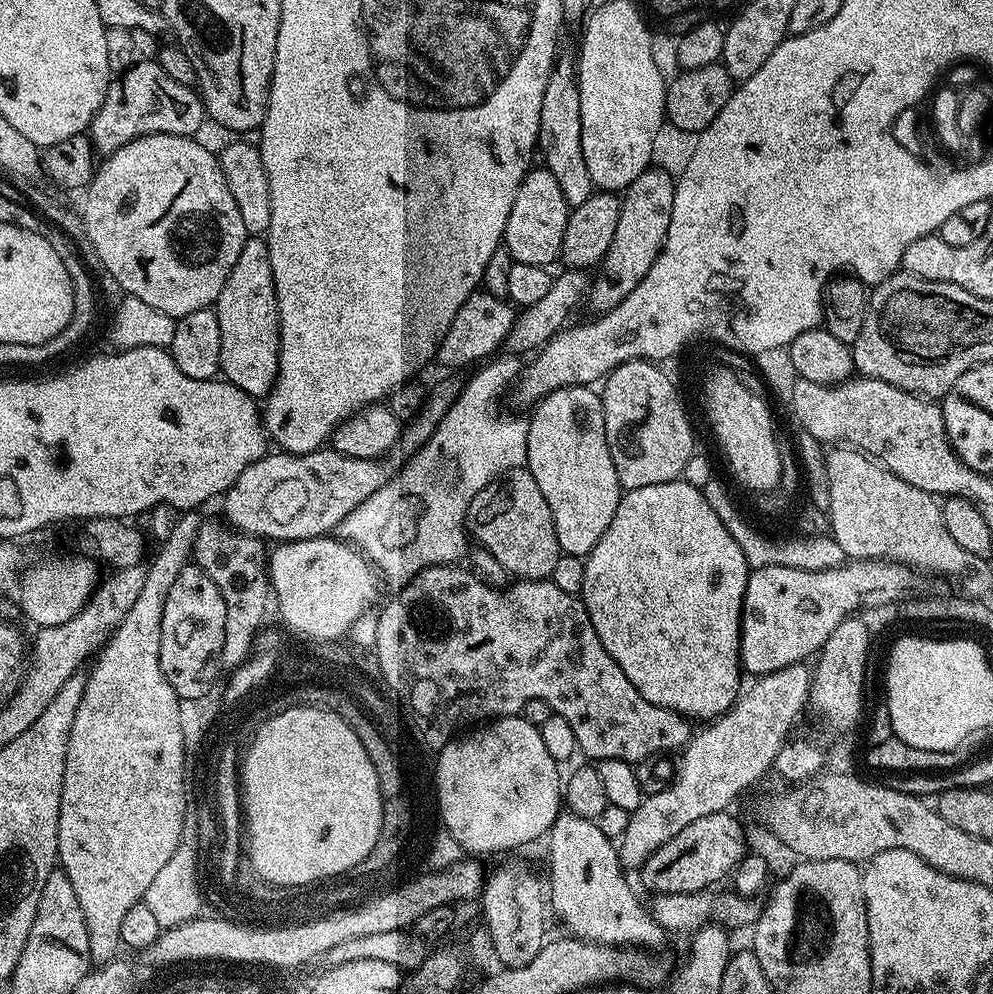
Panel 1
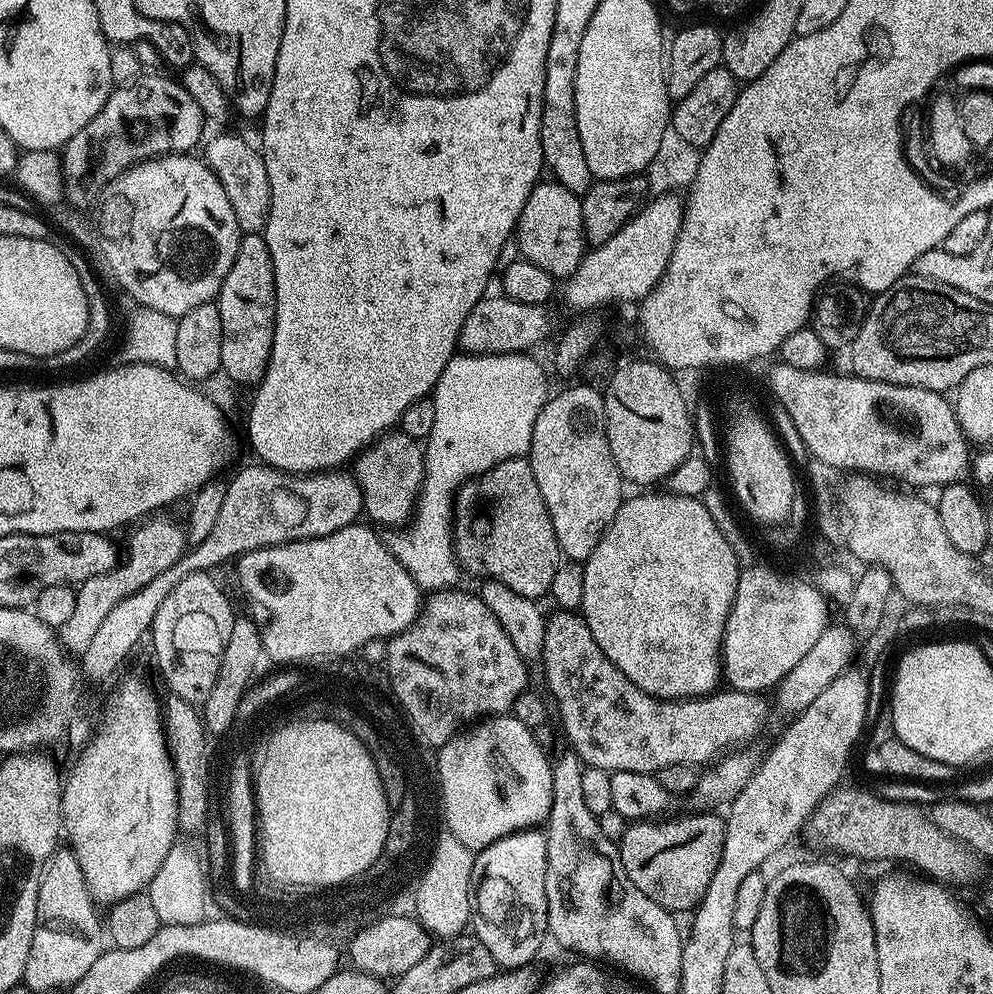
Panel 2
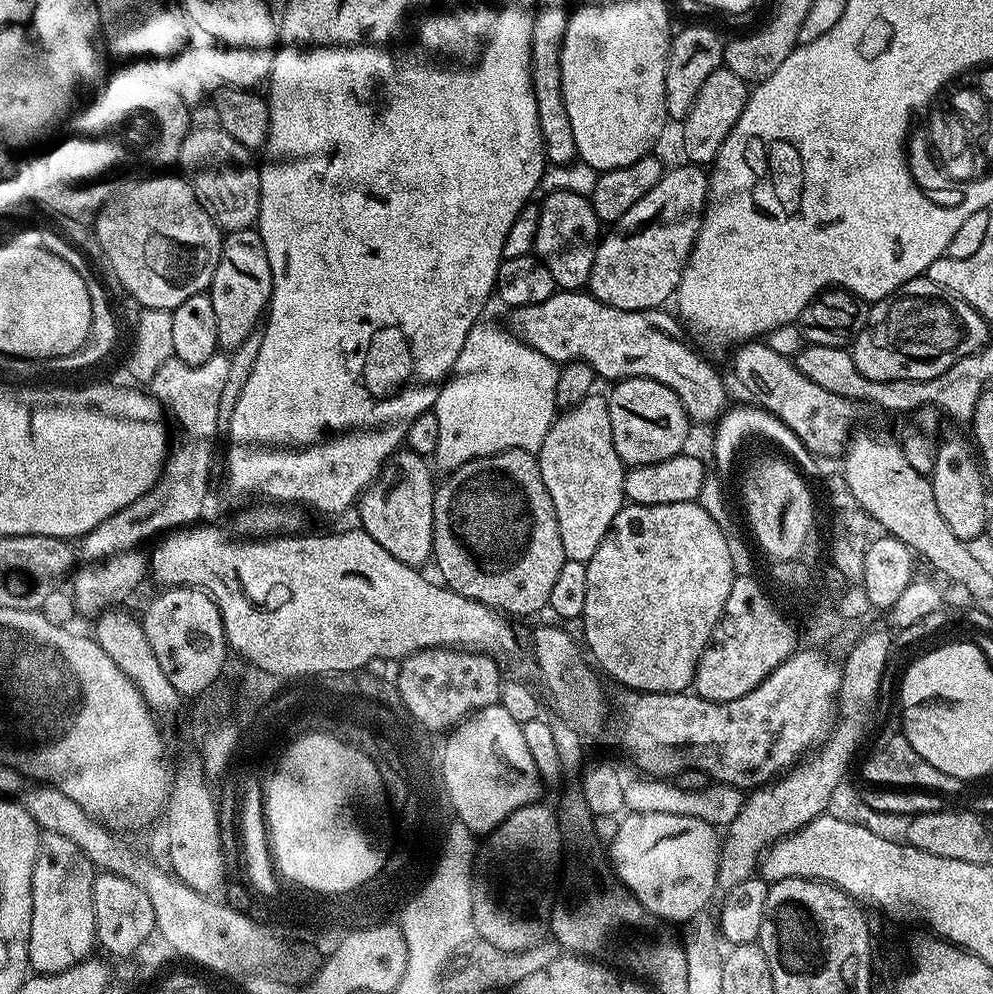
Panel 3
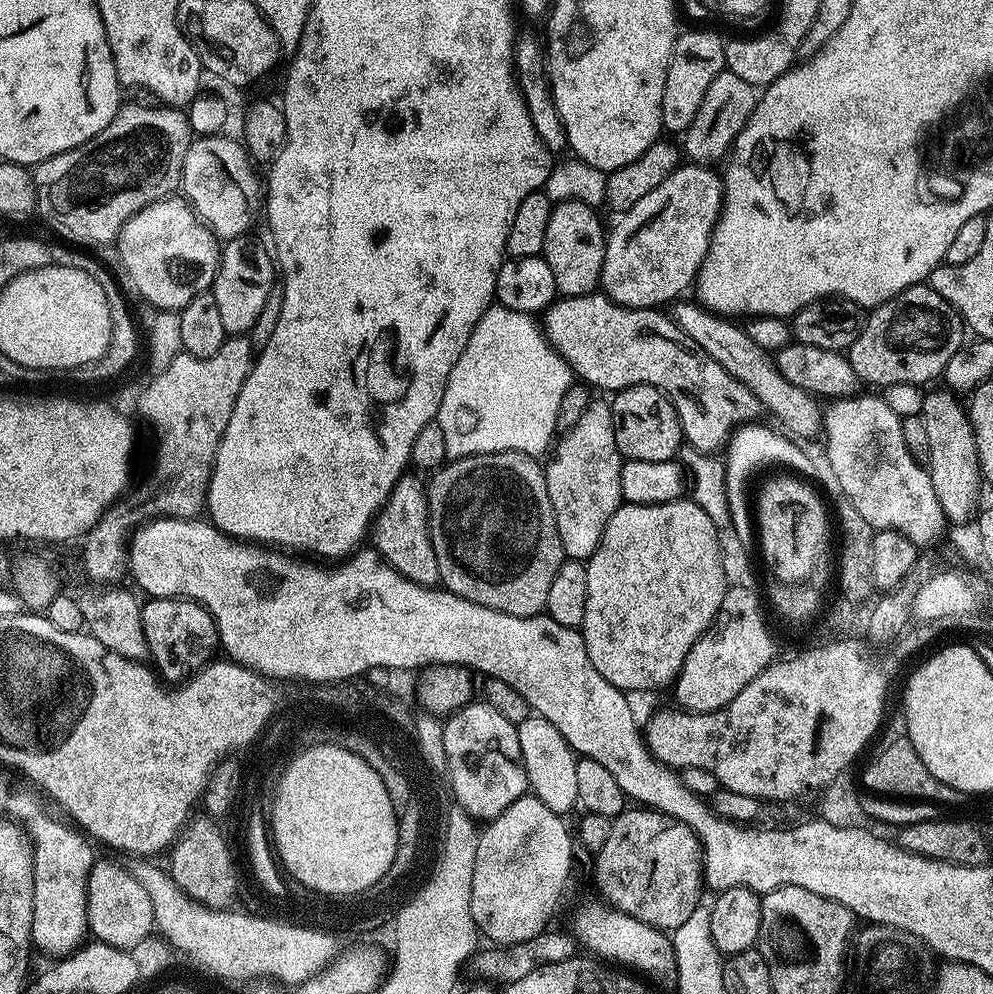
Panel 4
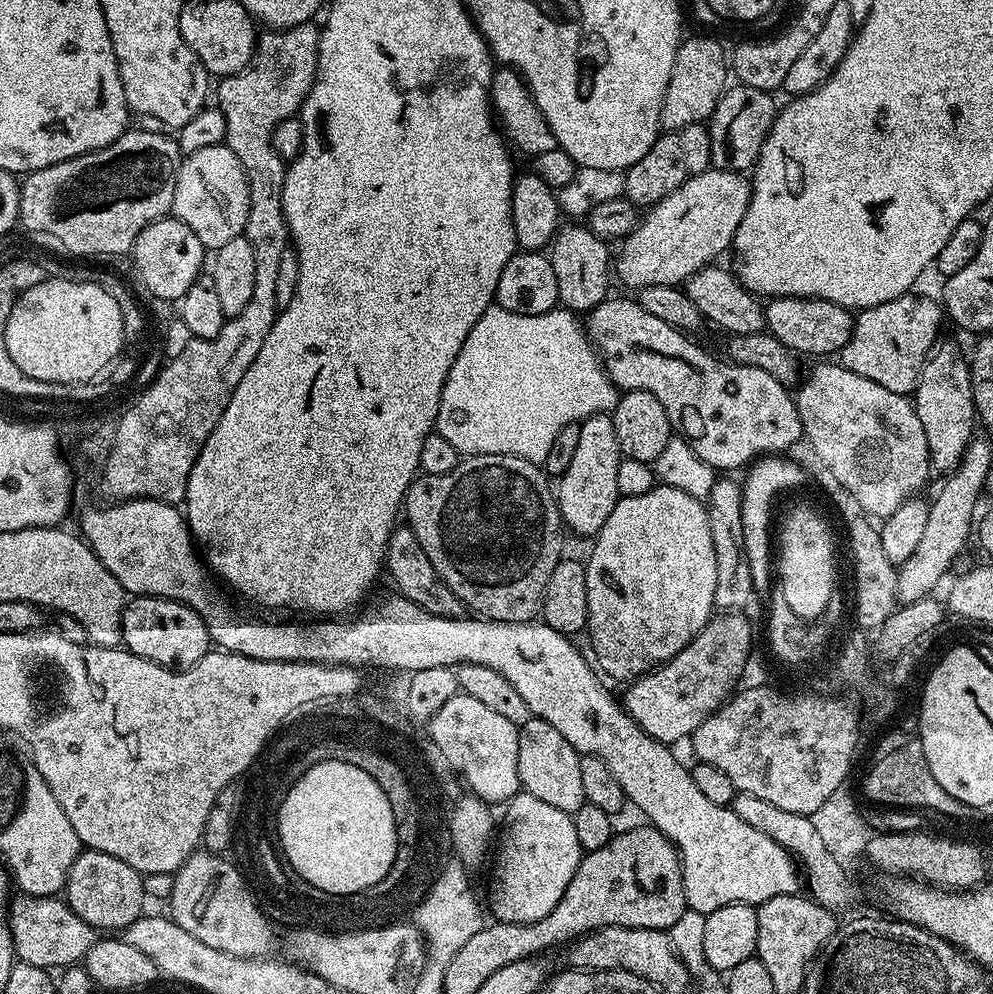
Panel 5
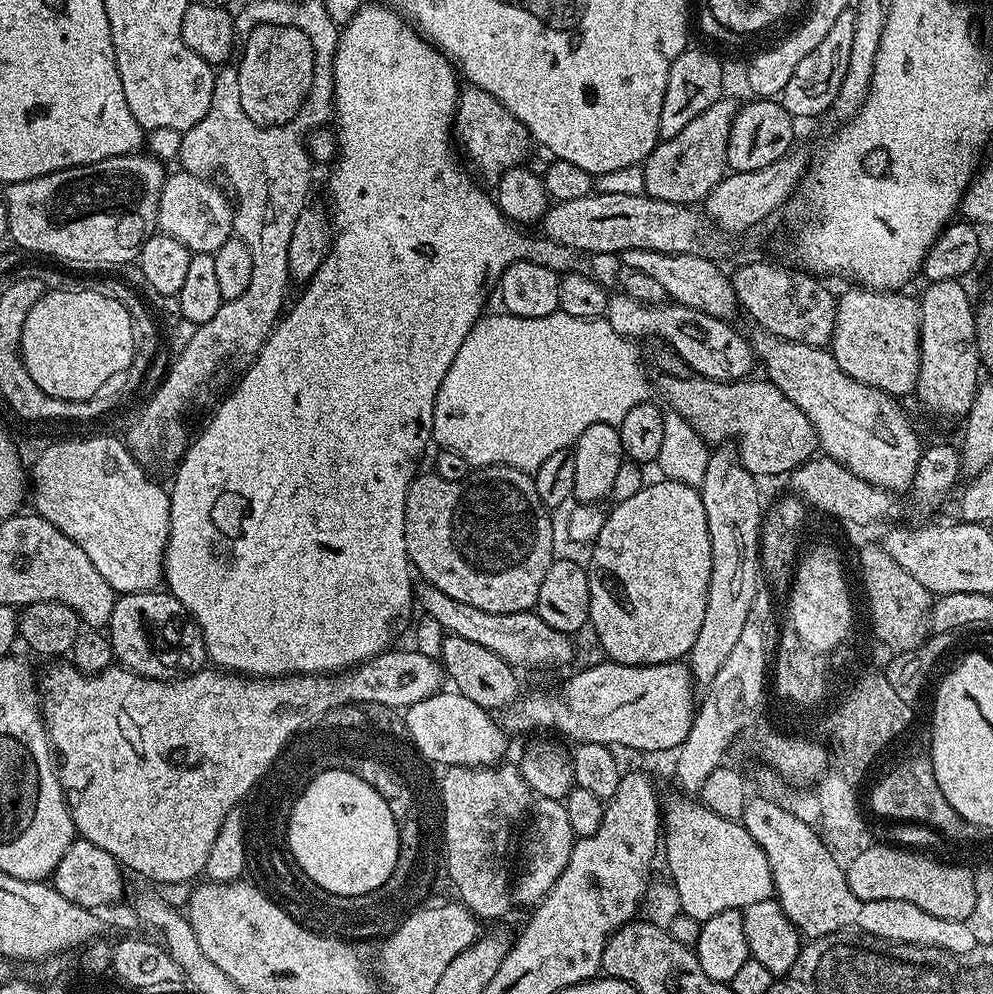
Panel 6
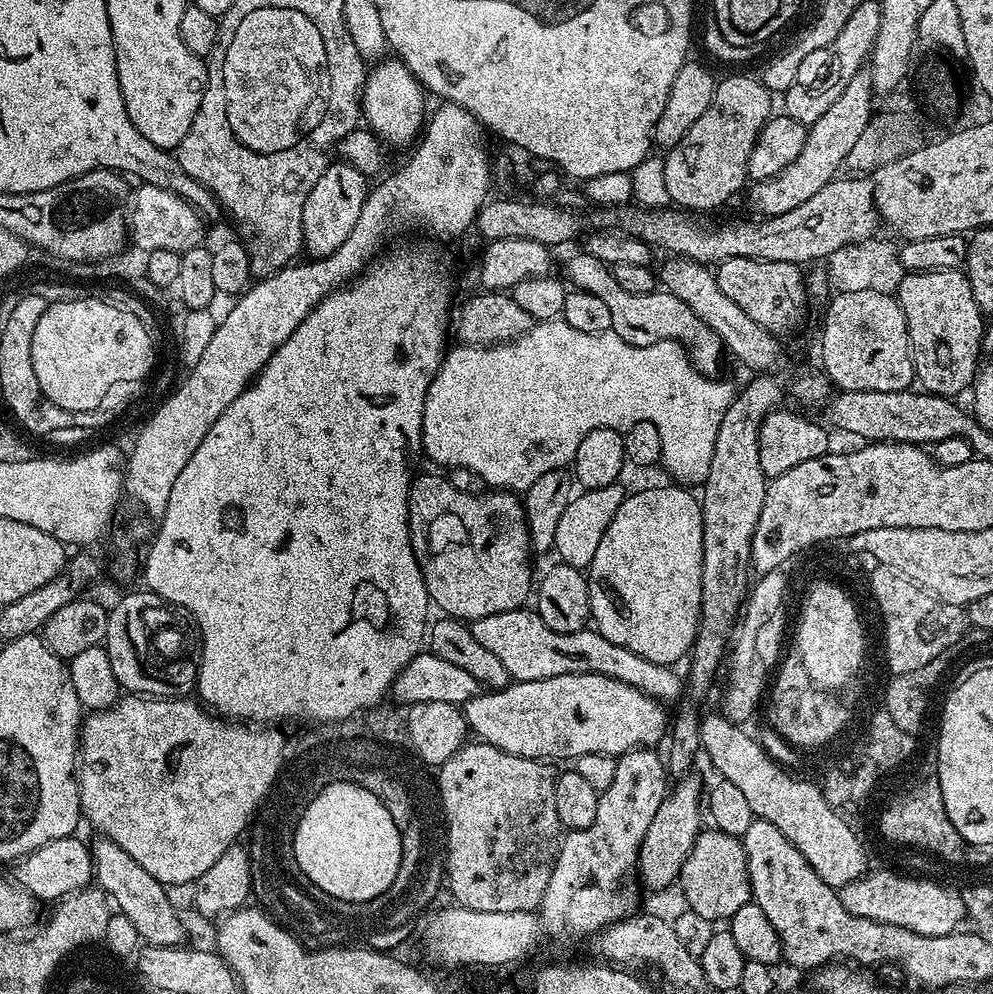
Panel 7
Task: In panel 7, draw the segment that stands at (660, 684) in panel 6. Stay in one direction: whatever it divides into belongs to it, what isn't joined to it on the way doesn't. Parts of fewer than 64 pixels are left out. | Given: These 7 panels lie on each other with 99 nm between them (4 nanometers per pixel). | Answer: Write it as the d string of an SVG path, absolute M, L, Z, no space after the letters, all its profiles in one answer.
M558 674L554 678L542 678L541 680L517 680L509 683L506 688L498 688L495 690L481 691L479 696L470 698L470 702L466 702L462 706L464 720L468 723L471 735L479 738L485 744L492 744L498 750L508 751L512 755L525 756L528 759L536 761L547 761L551 758L556 760L575 761L576 757L589 752L590 754L610 754L617 758L624 755L626 752L632 751L634 748L643 748L645 746L656 746L660 739L665 739L666 733L670 728L670 716L664 713L665 705L654 697L648 696L642 690L638 690L634 686L626 686L626 682L618 682L609 676L602 674Z

